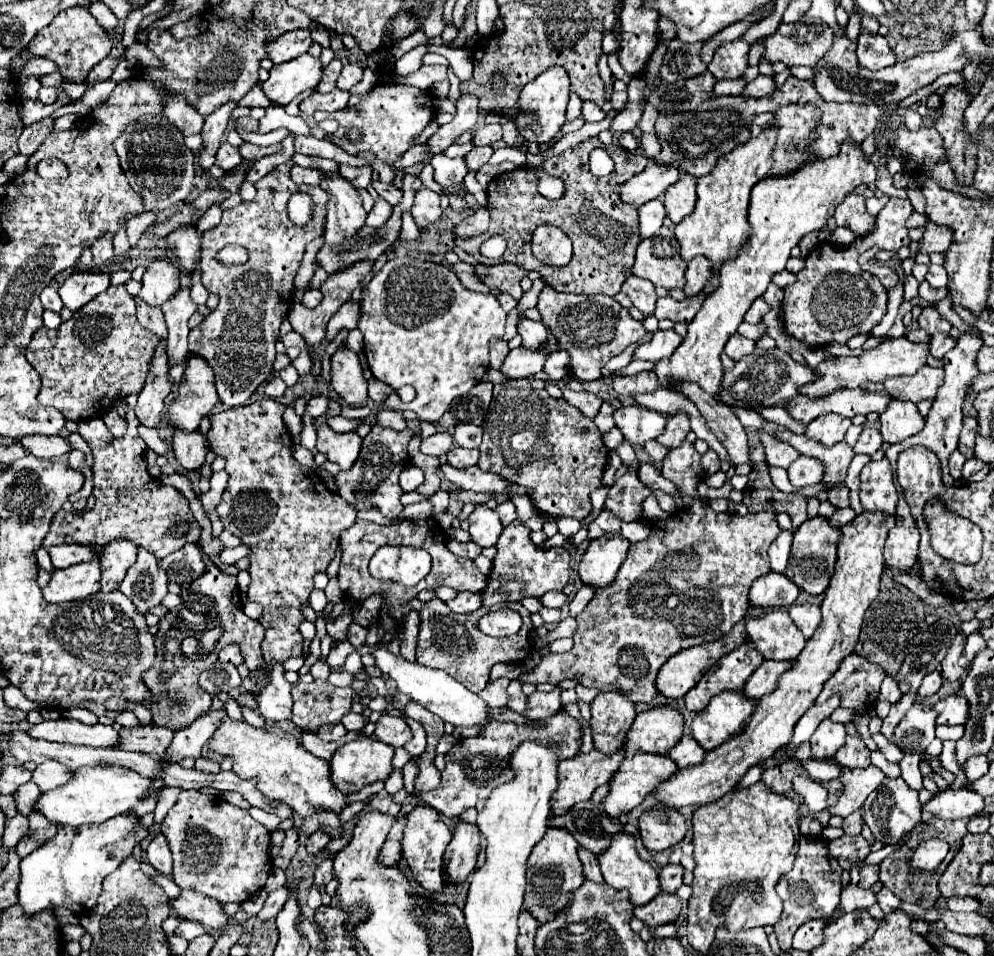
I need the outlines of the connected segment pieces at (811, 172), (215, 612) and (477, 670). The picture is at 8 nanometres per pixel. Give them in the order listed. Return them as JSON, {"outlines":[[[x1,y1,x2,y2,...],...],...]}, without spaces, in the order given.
{"outlines":[[[849,140,841,146,841,154,835,158,805,164,799,172,785,178,767,178,759,182,751,192,747,216,751,234,747,246,743,246,731,262,723,262,719,270,719,288,705,298,701,310,689,324,685,340,669,358,657,362,655,374,659,376,659,382,663,382,663,378,695,382,709,394,717,394,723,378,719,354,723,352,727,338,737,332,745,312,765,292,771,276,785,268,791,248,797,246,805,234,825,226,847,192,853,192,859,184,867,186,873,182,877,182,877,168,865,162,861,146,855,146]],[[207,556,205,560,207,572,197,578,189,590,181,592,181,604,159,620,159,632,155,634,155,662,149,674,143,676,143,682,151,690,151,694,159,694,159,704,155,702,155,706,147,706,147,710,151,710,153,722,157,726,171,728,173,732,187,728,197,716,209,710,211,696,199,686,197,680,199,674,207,670,213,660,217,660,219,650,227,642,237,642,241,646,241,654,251,672,251,678,247,678,241,688,247,694,253,694,265,684,265,676,259,674,259,668,265,666,261,654,265,630,259,622,243,614,237,578,219,572]],[[439,598,425,602,423,610,419,612,421,624,419,624,419,636,417,636,417,662,423,666,429,666,429,668,447,670,447,674,451,674,465,688,469,688,473,692,481,692,489,680,489,670,493,664,523,662,531,654,531,644,527,640,529,630,533,628,531,620,529,620,531,614,523,608,521,602,513,602,513,604,509,604,509,608,519,612,523,618,523,626,521,626,519,634,507,636,507,638,493,638,493,636,483,634,477,628,479,618,489,608,481,606,477,612,457,614,457,612,449,610,449,606,445,606,445,602,441,602]]]}

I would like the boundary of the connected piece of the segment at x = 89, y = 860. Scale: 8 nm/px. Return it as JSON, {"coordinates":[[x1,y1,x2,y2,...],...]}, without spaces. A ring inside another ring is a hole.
{"coordinates":[[119,814,119,818,111,818,111,822,103,822,99,826,59,828,51,840,21,860,19,904,25,914,31,916,39,910,55,906,73,910,73,904,91,910,101,894,103,878,111,874,127,856,131,856,135,844,139,844,145,834,147,828,139,822,139,818,135,818,135,814]]}

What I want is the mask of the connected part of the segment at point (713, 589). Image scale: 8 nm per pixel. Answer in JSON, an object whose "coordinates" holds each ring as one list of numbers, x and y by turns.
{"coordinates":[[707,506,707,514,701,518,689,514,687,510,679,510,679,514,673,516,675,518,669,516,665,520,651,522,651,534,647,540,629,546,627,558,615,582,595,590,591,602,575,618,577,630,573,637,577,638,573,648,567,654,545,656,535,672,525,668,519,682,549,682,557,686,559,682,573,678,579,684,601,692,621,692,637,706,659,708,661,702,669,702,655,690,657,670,679,650,713,642,745,618,749,608,749,588,759,576,771,572,767,548,781,532,773,510,739,516,733,512,717,514,711,506]]}

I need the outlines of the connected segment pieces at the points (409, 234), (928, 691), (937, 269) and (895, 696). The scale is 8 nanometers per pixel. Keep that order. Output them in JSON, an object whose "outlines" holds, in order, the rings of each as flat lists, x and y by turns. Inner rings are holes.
{"outlines":[[[403,212,403,228,401,228,401,236,399,236,399,240,392,244,389,249,393,250,398,244,401,242,409,242,409,240,415,240,419,236,419,228,415,226,415,220,413,220,413,216,409,214,409,212]],[[933,670,931,674,927,674,927,678,923,678,917,694,921,698,929,698,929,696,933,696,941,688,941,684,943,684,943,676,939,674,939,670]],[[931,264,927,270,927,278,925,278,933,288,945,288,947,286,947,272,943,266,935,266]],[[887,676,887,678,883,680,883,684,881,684,879,700,887,700,887,702,891,702,891,704,897,704,899,698,901,698,901,692,899,692,899,688,897,688,897,680,891,678,891,676]]]}

